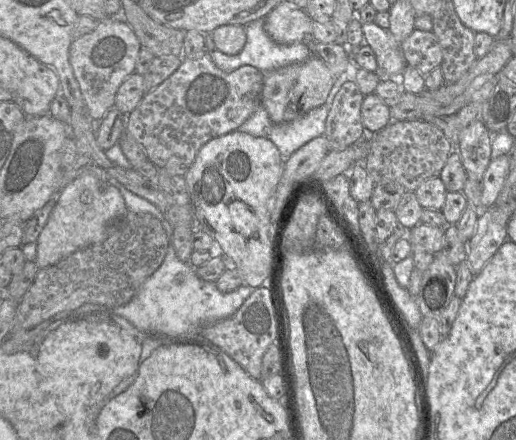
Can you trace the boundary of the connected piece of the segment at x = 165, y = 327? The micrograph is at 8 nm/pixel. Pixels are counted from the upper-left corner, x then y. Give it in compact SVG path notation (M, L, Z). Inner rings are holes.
M107 177L106 183L119 189L128 211L149 213L160 220L168 237L168 251L160 267L143 283L139 292L128 303L114 308L111 312L123 317L144 334L156 334L164 337L199 337L199 332L206 325L234 315L256 288L243 284L233 292L222 293L216 287L215 282L200 279L195 272L195 268L189 262L185 263L177 257L172 242L174 228L160 210L148 200L129 191L115 178Z

